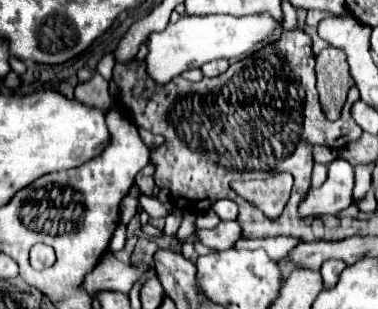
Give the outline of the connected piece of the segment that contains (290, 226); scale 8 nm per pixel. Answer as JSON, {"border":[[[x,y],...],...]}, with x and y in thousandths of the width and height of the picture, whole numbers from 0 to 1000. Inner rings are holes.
{"border":[[[751,94],[730,133],[614,204],[598,236],[561,249],[561,256],[503,269],[487,249],[460,249],[444,275],[423,282],[392,243],[381,243],[381,204],[344,197],[344,204],[302,210],[302,269],[312,275],[312,320],[339,385],[360,411],[392,417],[434,443],[434,469],[423,469],[402,495],[402,515],[413,528],[407,586],[413,586],[413,605],[450,612],[450,631],[466,670],[492,676],[492,644],[497,644],[519,670],[534,676],[534,670],[561,663],[571,644],[598,638],[598,644],[619,644],[635,670],[630,722],[640,735],[640,767],[693,773],[693,767],[767,761],[794,780],[831,780],[831,754],[825,754],[825,735],[815,735],[815,709],[794,702],[788,689],[788,663],[794,650],[810,644],[815,612],[820,612],[820,573],[825,573],[825,534],[831,534],[825,476],[847,463],[873,482],[905,482],[921,463],[947,456],[958,437],[952,405],[926,372],[926,346],[952,320],[947,285],[942,278],[926,285],[910,353],[905,353],[905,379],[894,392],[862,392],[862,379],[852,372],[847,333],[841,333],[833,207],[820,113],[799,94]],[[730,553],[772,560],[778,618],[767,631],[767,650],[751,689],[730,715],[720,715],[698,702],[672,663],[630,638],[608,612],[608,586],[704,573]]]}

